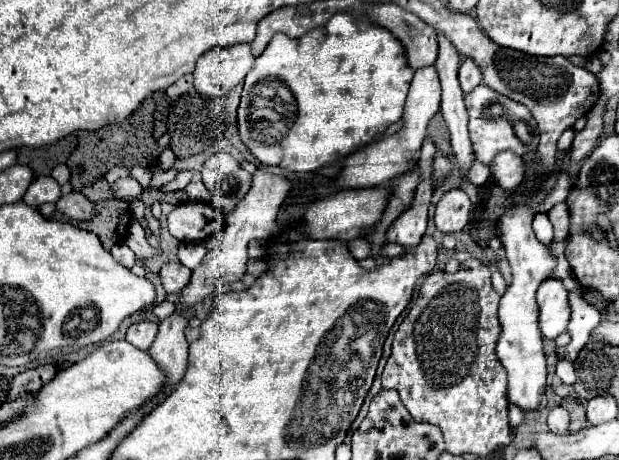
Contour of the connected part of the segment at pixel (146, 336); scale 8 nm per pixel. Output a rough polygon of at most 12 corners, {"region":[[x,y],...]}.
{"region":[[156,323],[130,325],[126,341],[146,351],[154,341]]}

